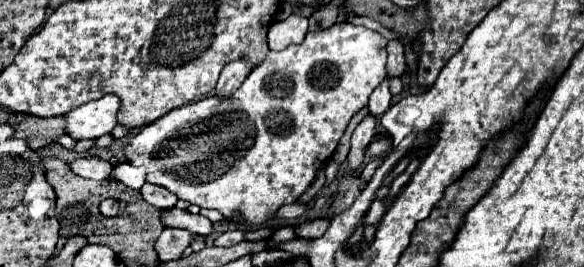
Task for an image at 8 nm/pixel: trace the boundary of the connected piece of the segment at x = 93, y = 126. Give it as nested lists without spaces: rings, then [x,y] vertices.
[[[107,94],[99,100],[87,102],[67,116],[67,134],[75,140],[83,138],[99,138],[109,134],[115,128],[115,118],[119,112],[121,100],[115,94]]]

